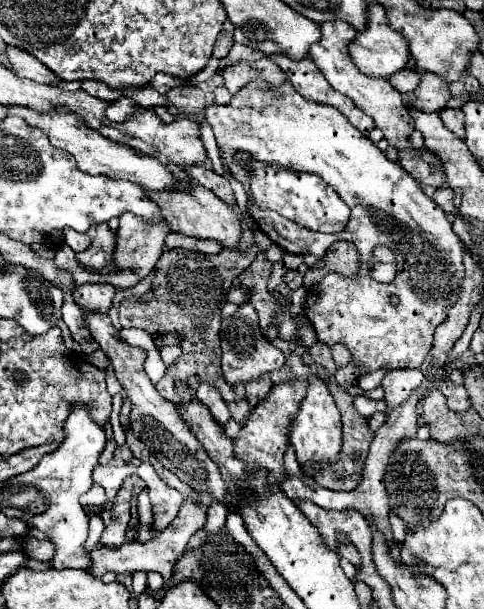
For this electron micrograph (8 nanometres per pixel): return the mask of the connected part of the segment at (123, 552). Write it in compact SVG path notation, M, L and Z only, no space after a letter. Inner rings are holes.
M196 492L196 494L198 494L200 500L194 502L192 498L188 498L188 500L182 504L178 516L176 516L176 518L170 522L170 526L160 534L160 538L152 538L152 540L146 542L146 544L140 544L140 542L122 544L118 550L110 550L110 548L106 548L106 546L100 546L100 548L92 550L92 570L90 570L90 574L100 578L100 576L102 576L104 572L108 572L108 570L112 570L112 572L116 572L116 574L124 574L124 572L130 572L130 574L132 574L132 572L136 572L136 570L144 570L144 572L154 570L154 572L160 572L160 574L164 576L164 580L168 580L170 574L172 574L172 566L176 564L176 560L178 560L180 554L184 552L184 548L186 548L188 540L192 538L192 534L198 532L198 530L206 524L208 506L210 506L210 502L214 502L212 494L200 494L200 492Z

